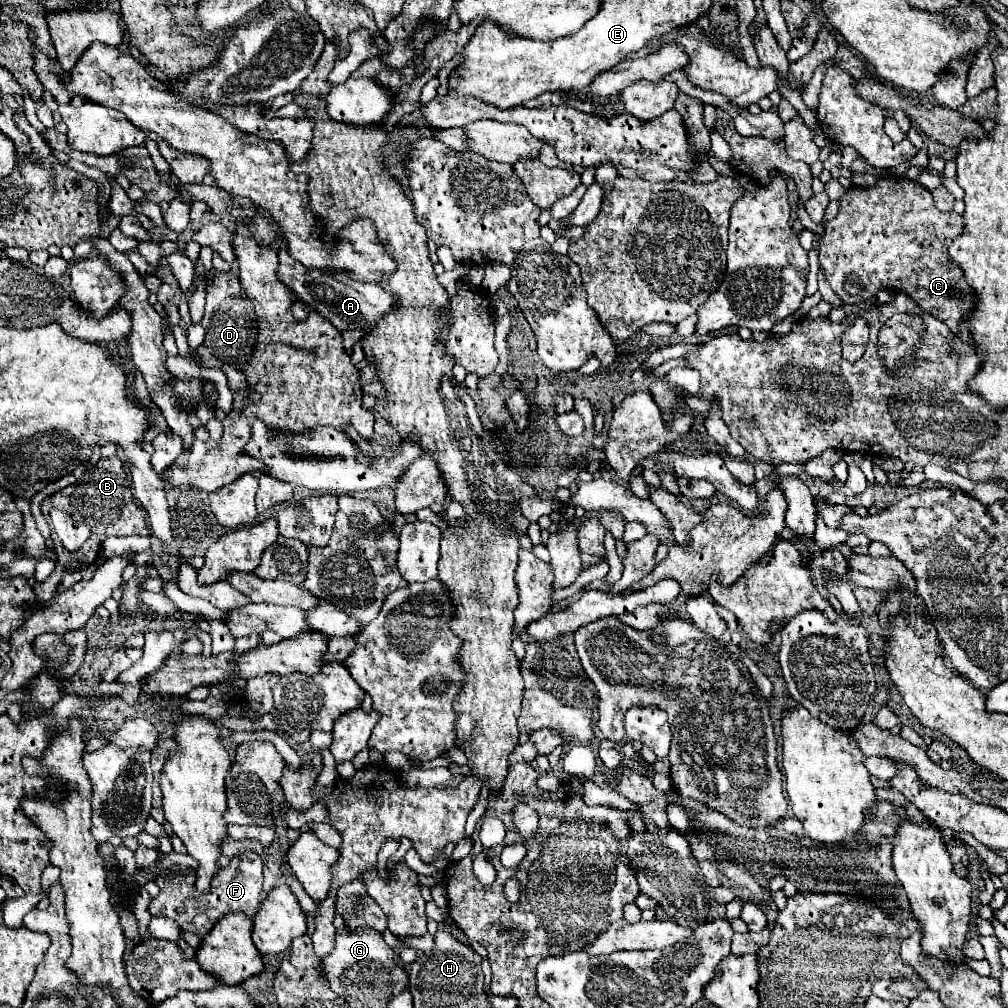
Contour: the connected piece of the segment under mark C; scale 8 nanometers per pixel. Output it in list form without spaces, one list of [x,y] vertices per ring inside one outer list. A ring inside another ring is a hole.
[[[886,174],[874,186],[850,186],[840,198],[836,218],[826,224],[820,240],[820,266],[832,290],[844,300],[854,304],[856,296],[844,292],[844,278],[856,274],[864,286],[860,294],[876,294],[882,288],[908,294],[924,312],[932,312],[942,320],[952,334],[960,334],[962,342],[972,342],[968,332],[960,332],[962,320],[976,304],[974,290],[964,280],[962,268],[948,256],[948,246],[964,230],[964,218],[952,212],[940,212],[934,206],[932,194],[900,174]]]

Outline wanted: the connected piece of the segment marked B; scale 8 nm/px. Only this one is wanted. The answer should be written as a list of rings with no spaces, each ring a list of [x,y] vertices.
[[[112,456],[112,458],[102,458],[96,466],[92,466],[90,470],[86,470],[86,472],[82,474],[82,480],[80,480],[80,482],[68,486],[68,488],[62,488],[62,490],[58,490],[56,494],[48,496],[48,498],[42,502],[42,514],[44,514],[44,518],[48,518],[50,508],[60,508],[60,510],[64,510],[66,514],[70,514],[72,518],[82,520],[82,522],[88,524],[90,536],[88,540],[84,542],[80,552],[89,553],[90,557],[93,553],[97,551],[100,552],[102,543],[108,536],[148,536],[148,534],[150,534],[148,524],[146,524],[146,520],[144,520],[144,510],[134,504],[132,490],[130,490],[130,476],[128,476],[126,470],[124,470],[124,462],[122,462],[120,458],[116,458],[116,456]]]

